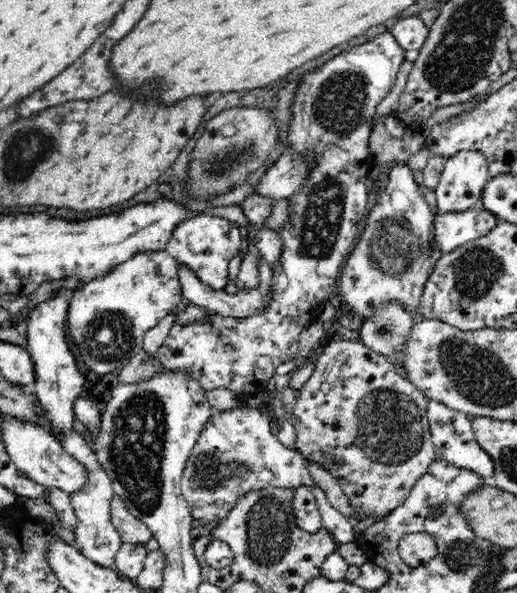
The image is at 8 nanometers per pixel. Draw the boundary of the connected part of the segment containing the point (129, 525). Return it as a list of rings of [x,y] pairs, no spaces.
[[[114,495],[111,499],[111,523],[121,536],[122,543],[146,544],[152,537],[149,526],[146,526],[138,517],[127,511],[123,500]]]

